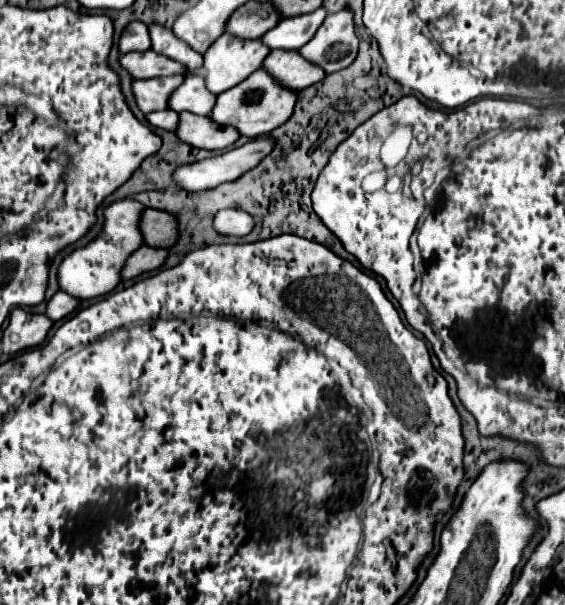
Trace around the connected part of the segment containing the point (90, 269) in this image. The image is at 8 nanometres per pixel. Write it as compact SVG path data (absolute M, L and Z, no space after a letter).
M122 199L122 201L114 201L112 205L108 205L104 209L104 225L102 231L96 239L92 239L88 245L74 249L72 253L68 253L60 267L58 267L58 285L60 291L84 301L84 299L92 299L92 297L100 297L110 293L118 283L120 283L120 269L126 261L126 257L142 245L142 237L138 231L138 219L140 219L140 211L144 207L138 205L138 201L134 199Z

